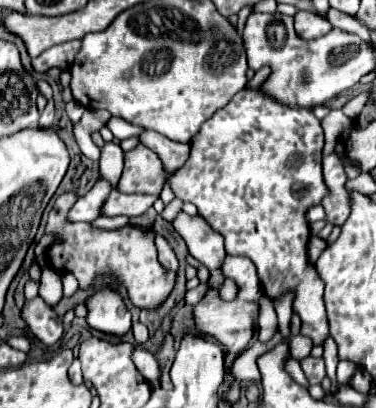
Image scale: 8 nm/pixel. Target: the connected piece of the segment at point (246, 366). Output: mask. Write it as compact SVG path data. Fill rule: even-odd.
M275 332L275 336L269 340L269 342L255 342L251 348L247 348L237 360L235 360L235 368L233 368L233 374L235 378L239 378L241 382L245 384L251 384L251 382L261 382L261 372L257 368L257 358L263 356L265 352L273 350L279 342L283 342L283 336L281 332Z

